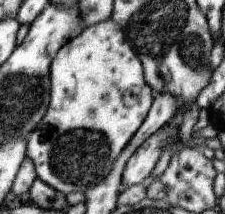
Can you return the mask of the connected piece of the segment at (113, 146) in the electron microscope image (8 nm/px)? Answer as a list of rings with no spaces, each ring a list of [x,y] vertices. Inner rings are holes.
[[[111,19],[104,23],[97,23],[85,27],[79,36],[72,38],[69,42],[66,42],[65,46],[59,49],[50,66],[50,83],[48,109],[26,142],[26,157],[34,162],[38,178],[46,182],[49,186],[52,186],[55,190],[65,195],[70,192],[81,192],[85,194],[87,189],[93,188],[107,178],[107,175],[112,171],[113,162],[115,162],[116,158],[119,158],[123,149],[129,144],[131,137],[136,133],[136,130],[139,130],[141,124],[143,124],[154,101],[154,96],[152,95],[153,90],[145,80],[143,65],[125,38],[125,33],[121,29],[121,23]]]

